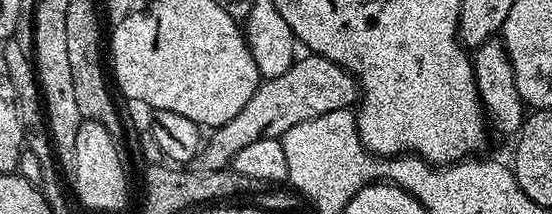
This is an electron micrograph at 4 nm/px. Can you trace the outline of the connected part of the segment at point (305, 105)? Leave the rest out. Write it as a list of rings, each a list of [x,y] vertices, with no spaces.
[[[306,53],[283,72],[283,76],[264,79],[257,90],[243,104],[243,112],[235,120],[216,127],[208,135],[199,155],[200,165],[206,170],[217,170],[228,167],[243,148],[248,148],[255,140],[268,138],[281,139],[295,124],[323,116],[327,112],[347,110],[356,107],[359,102],[359,87],[356,78],[339,64],[327,60],[318,54]]]

